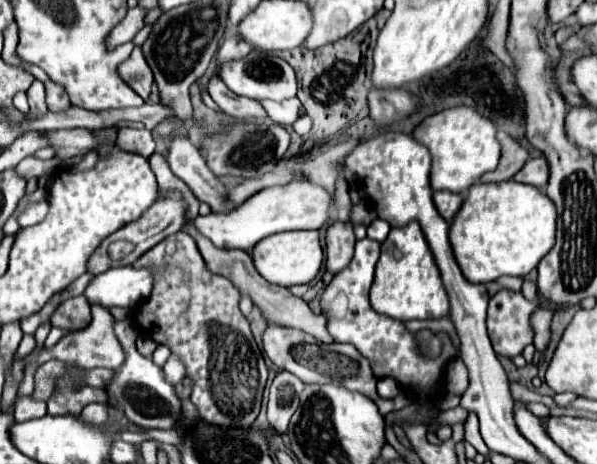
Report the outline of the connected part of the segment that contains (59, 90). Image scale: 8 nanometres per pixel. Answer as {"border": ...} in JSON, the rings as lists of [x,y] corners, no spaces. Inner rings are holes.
{"border":[[[53,80],[45,82],[45,90],[47,90],[47,106],[53,108],[57,112],[57,108],[69,108],[69,96],[65,92],[65,88]]]}

